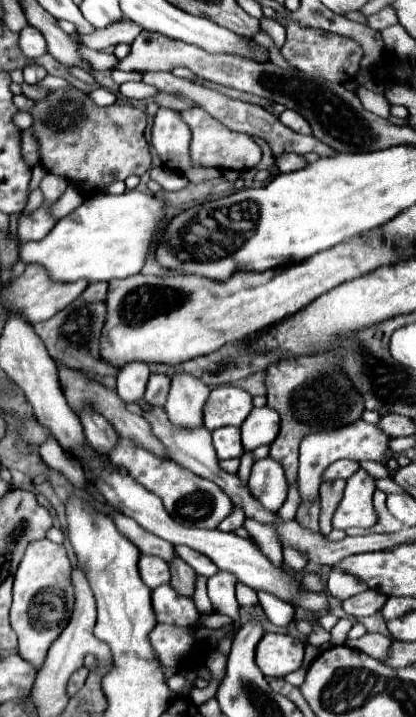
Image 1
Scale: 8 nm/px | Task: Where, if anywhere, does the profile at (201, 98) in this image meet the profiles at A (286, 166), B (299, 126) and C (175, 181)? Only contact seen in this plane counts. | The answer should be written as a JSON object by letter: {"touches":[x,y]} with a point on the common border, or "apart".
{"A":{"touches":[288,153]},"B":{"touches":[291,128]},"C":"apart"}

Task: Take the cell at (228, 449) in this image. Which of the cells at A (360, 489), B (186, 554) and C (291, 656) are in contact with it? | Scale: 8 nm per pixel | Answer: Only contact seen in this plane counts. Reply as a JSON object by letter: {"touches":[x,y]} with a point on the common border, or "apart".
{"A":"apart","B":"apart","C":"apart"}

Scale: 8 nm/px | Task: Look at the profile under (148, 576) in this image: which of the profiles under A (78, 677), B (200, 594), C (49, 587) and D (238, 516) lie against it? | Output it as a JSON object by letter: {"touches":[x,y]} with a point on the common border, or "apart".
{"A":"apart","B":"apart","C":"apart","D":"apart"}

